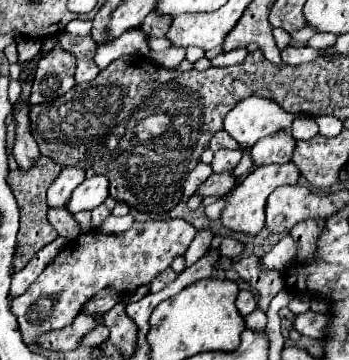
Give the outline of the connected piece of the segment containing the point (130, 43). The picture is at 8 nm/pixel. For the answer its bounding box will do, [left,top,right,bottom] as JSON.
[95,29,151,69]

